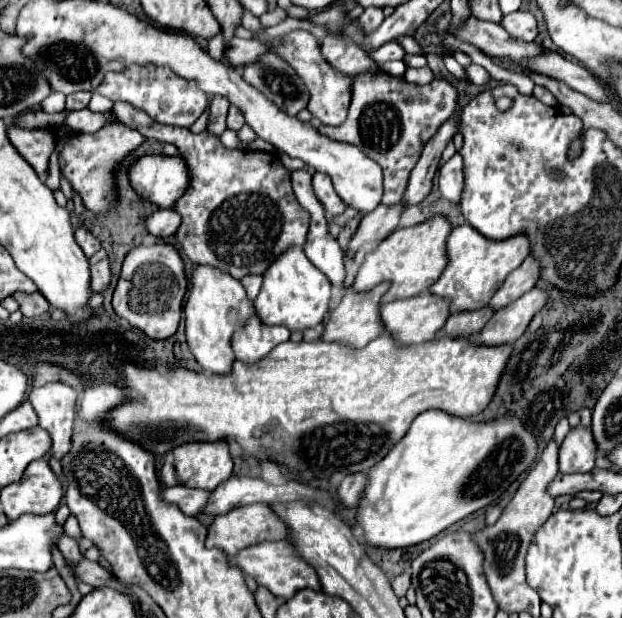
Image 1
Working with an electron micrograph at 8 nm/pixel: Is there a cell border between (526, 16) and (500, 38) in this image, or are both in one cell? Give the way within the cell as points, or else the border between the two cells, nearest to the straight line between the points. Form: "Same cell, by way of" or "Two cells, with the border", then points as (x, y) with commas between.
Two cells, with the border (501, 24), (512, 37), (517, 37), (527, 42), (538, 41)

